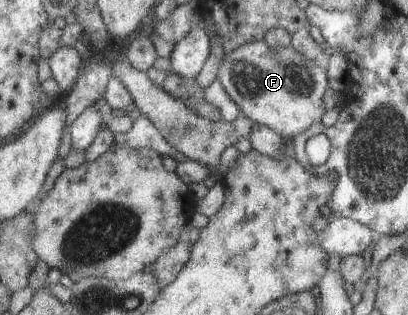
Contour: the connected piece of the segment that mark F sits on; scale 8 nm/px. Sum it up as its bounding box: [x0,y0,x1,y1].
[217,40,328,139]

